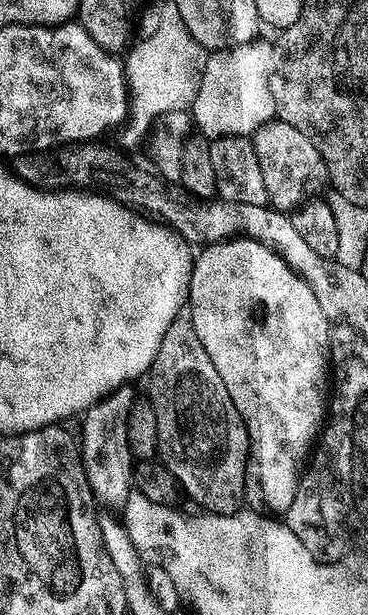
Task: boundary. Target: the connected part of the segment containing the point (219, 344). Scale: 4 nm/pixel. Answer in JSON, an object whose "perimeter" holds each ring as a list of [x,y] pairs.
{"perimeter":[[[239,236],[228,238],[225,242],[207,245],[205,249],[206,251],[202,255],[199,253],[194,259],[194,271],[190,277],[188,317],[190,323],[194,325],[194,331],[200,344],[204,344],[204,352],[208,352],[216,372],[220,372],[220,380],[224,380],[224,388],[228,388],[228,396],[232,396],[232,404],[236,404],[236,408],[246,420],[246,430],[250,434],[250,461],[246,464],[245,505],[249,509],[265,512],[270,516],[282,516],[292,504],[294,489],[298,487],[298,480],[304,469],[304,463],[319,437],[324,419],[328,414],[328,367],[330,366],[332,323],[330,319],[324,316],[324,308],[320,308],[316,296],[312,296],[312,288],[308,288],[308,284],[303,278],[275,250],[269,250],[264,243]]]}

